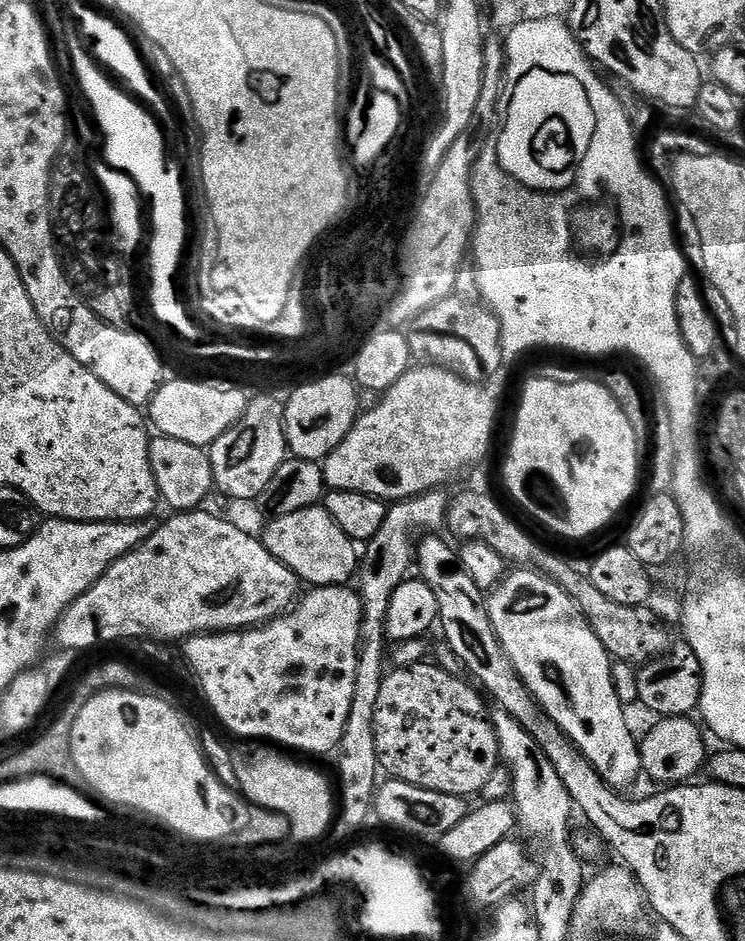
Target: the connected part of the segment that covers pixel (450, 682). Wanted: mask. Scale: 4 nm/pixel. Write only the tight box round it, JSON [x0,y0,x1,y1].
[374,662,501,798]

